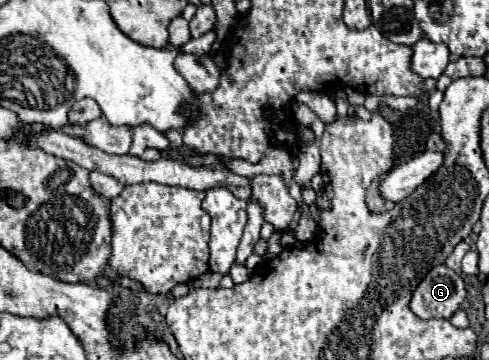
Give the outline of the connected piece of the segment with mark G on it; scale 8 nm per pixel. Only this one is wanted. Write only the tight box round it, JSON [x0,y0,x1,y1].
[410,265,466,319]

